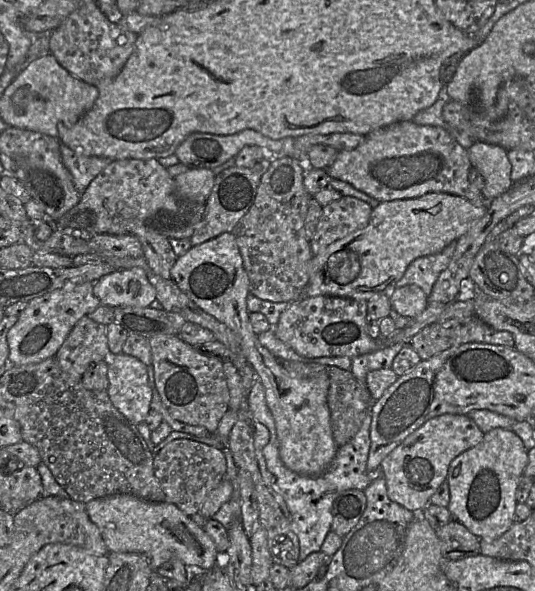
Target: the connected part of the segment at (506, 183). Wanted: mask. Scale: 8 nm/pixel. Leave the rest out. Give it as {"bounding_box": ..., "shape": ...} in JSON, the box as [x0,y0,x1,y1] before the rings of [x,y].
{"bounding_box":[468,142,513,200],"shape":[[[475,142],[468,153],[472,168],[478,170],[485,180],[482,195],[486,200],[498,197],[513,186],[507,150],[498,145]]]}

